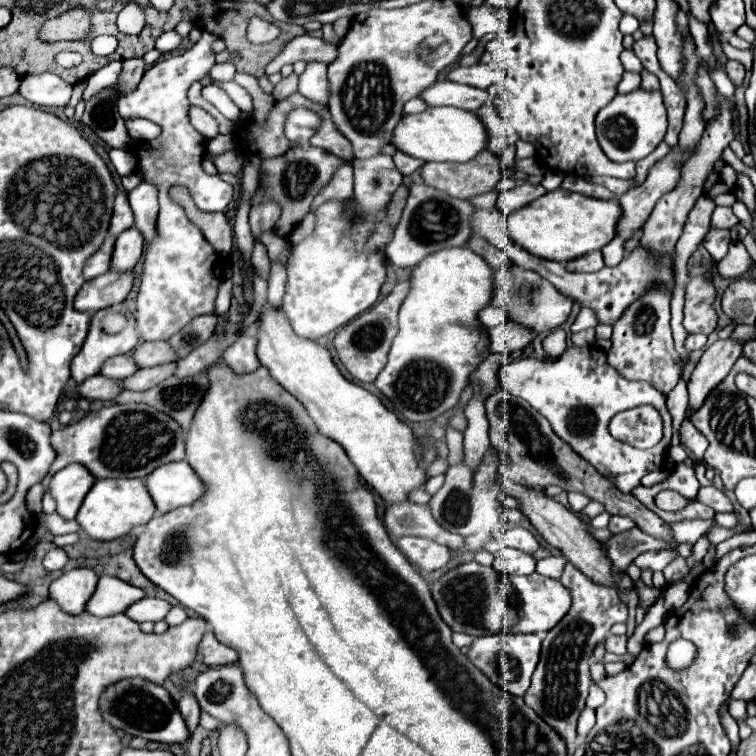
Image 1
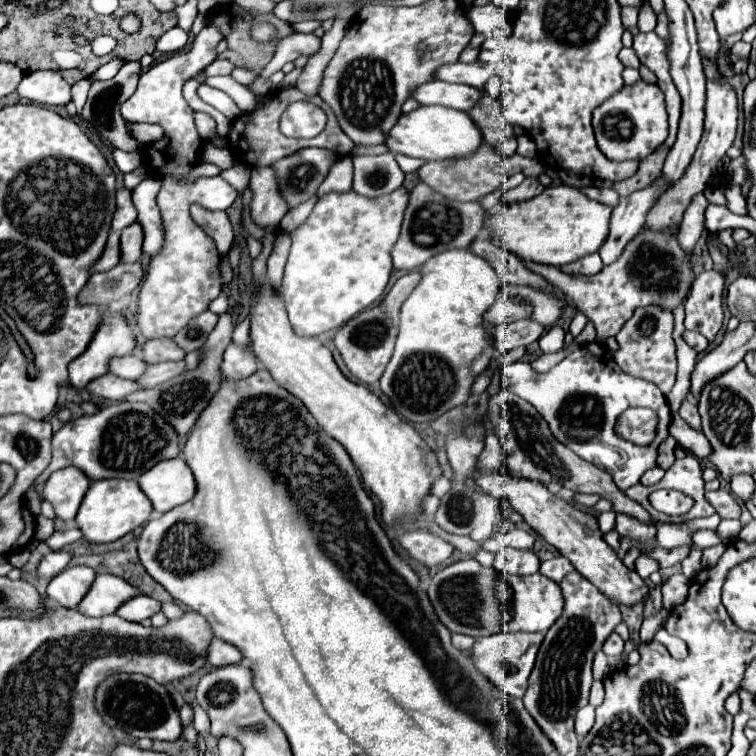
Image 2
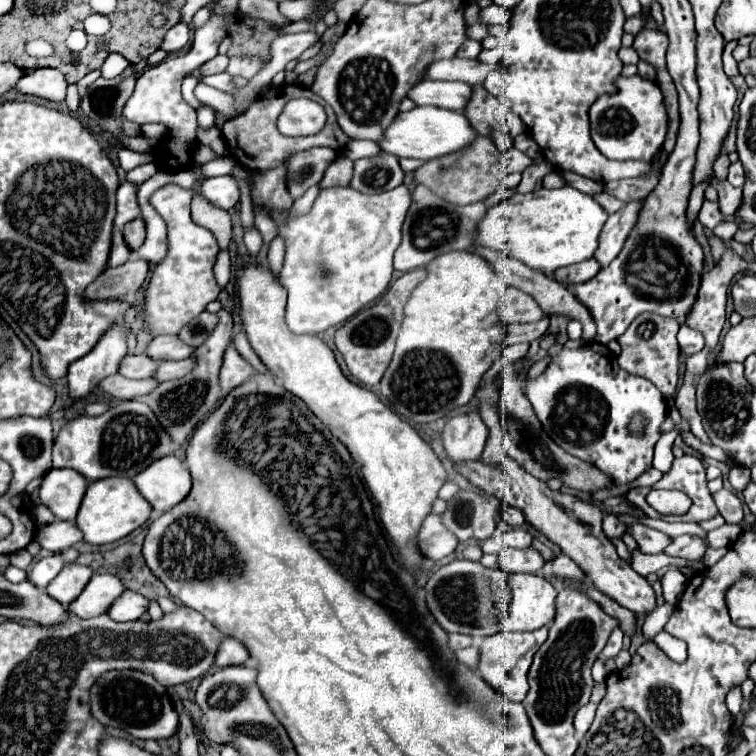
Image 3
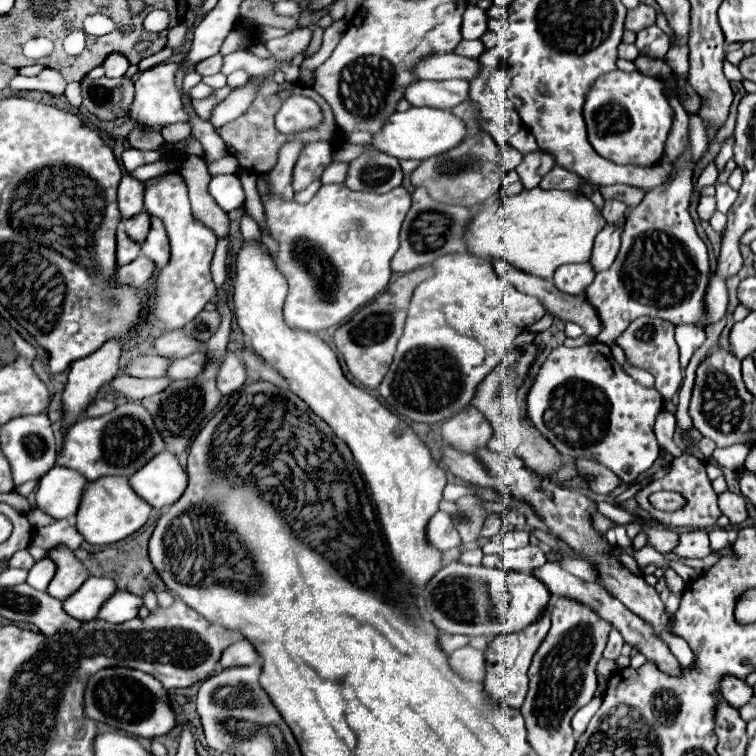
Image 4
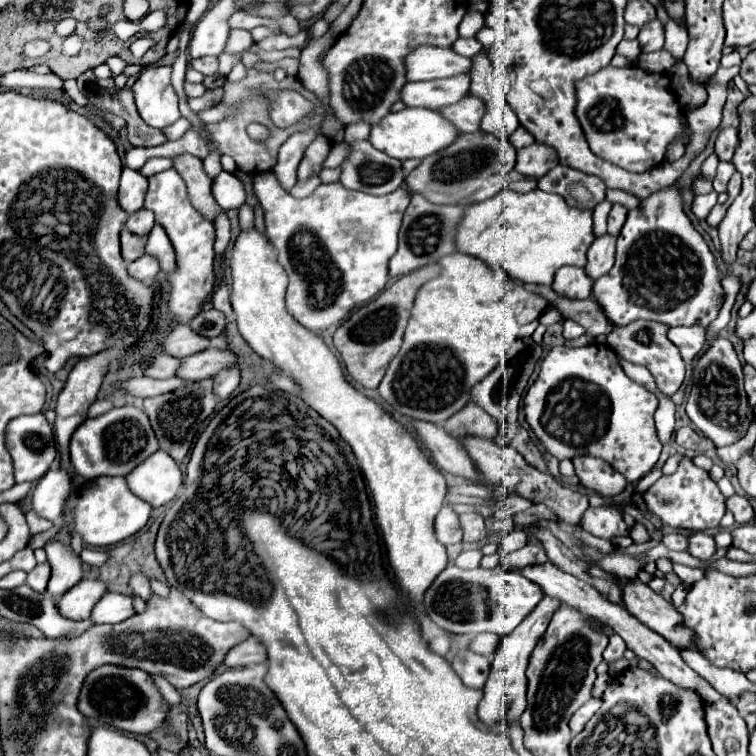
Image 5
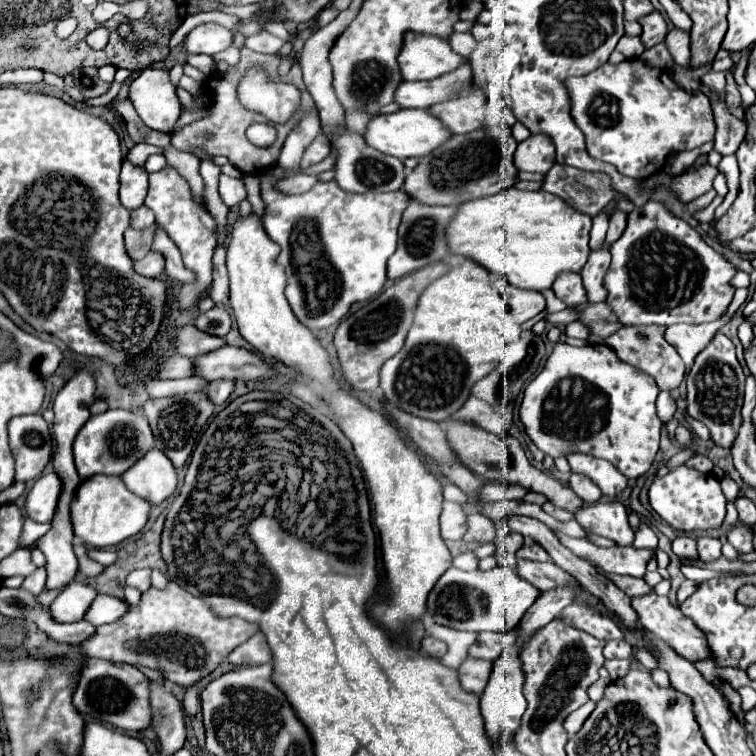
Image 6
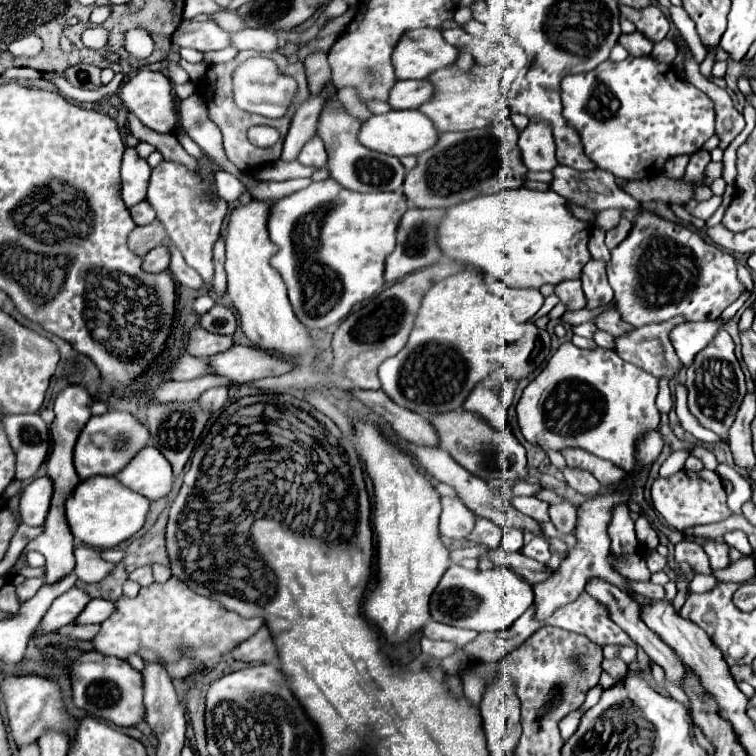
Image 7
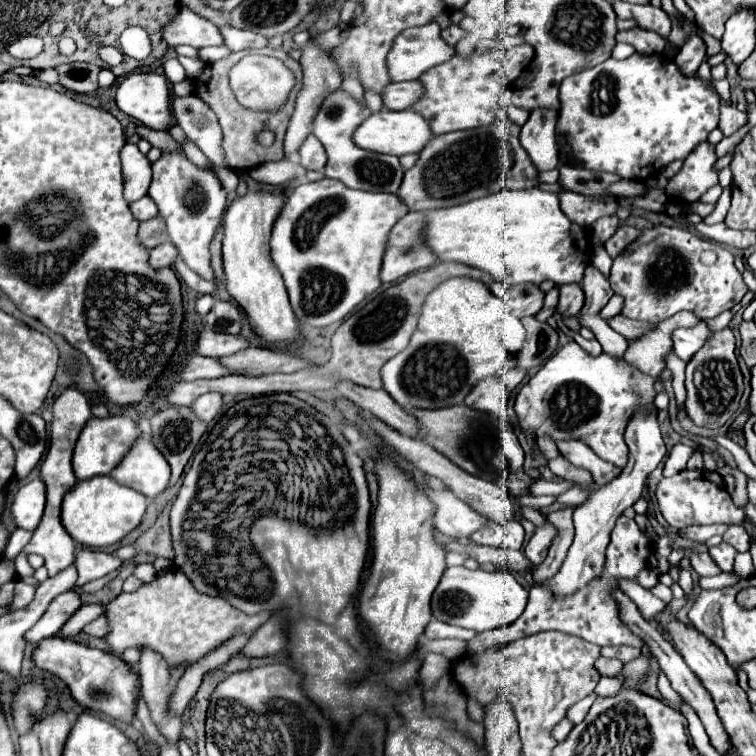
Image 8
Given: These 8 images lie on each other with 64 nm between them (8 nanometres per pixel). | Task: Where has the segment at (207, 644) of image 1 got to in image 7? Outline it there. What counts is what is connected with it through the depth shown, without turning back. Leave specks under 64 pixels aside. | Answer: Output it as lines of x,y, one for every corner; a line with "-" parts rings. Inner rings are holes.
262,626
250,640
246,640
238,648
234,648
230,656
240,662
274,662
276,648
274,648
268,628

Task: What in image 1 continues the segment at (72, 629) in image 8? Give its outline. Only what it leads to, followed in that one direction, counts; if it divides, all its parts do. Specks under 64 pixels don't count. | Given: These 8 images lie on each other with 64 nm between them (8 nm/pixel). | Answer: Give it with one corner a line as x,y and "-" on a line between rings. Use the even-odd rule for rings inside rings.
142,598
134,606
130,606
126,616
130,616
136,622
146,622
146,620
158,622
158,620
166,618
170,608
172,606
166,600
160,600
160,598

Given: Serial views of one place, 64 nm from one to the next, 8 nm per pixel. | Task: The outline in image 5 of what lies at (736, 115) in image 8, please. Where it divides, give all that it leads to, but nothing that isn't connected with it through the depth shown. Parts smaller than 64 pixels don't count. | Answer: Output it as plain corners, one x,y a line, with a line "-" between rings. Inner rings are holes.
673,20
664,25
664,49
672,54
676,60
682,60
689,42
688,31
685,26
680,26
-
726,128
720,132
716,140
716,156
718,160
732,160
732,154
738,146
738,130
736,128

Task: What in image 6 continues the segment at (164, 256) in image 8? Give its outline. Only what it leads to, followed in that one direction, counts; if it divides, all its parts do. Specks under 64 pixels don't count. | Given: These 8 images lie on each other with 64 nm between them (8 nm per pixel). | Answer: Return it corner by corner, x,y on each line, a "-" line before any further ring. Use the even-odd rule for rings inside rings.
148,252
142,260
134,262
134,270
146,278
158,278
164,272
164,258
158,252

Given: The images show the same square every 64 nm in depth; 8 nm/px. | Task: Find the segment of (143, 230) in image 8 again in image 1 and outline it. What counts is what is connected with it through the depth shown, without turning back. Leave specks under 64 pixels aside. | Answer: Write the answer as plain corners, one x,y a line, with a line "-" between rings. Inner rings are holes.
106,236
104,244
86,260
84,264
84,280
94,280
96,276
104,274
110,266
110,256
114,250
114,236

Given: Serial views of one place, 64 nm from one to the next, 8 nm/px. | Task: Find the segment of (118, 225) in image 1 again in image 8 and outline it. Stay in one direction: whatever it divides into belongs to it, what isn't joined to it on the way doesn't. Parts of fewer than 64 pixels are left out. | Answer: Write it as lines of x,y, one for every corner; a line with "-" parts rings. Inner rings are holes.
126,144
120,156
122,156
122,176
124,176
124,198
128,202
136,202
148,192
152,178
150,162
138,150
136,144

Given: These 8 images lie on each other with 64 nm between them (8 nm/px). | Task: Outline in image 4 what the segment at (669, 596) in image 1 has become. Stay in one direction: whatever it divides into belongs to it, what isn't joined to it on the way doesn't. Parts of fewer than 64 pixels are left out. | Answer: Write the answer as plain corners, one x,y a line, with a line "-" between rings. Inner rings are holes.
666,568
664,572
664,578
666,578
666,586
668,586
668,590
670,590
670,594
674,594
674,596
680,596
682,594
682,590
684,590
684,580
674,572
672,568

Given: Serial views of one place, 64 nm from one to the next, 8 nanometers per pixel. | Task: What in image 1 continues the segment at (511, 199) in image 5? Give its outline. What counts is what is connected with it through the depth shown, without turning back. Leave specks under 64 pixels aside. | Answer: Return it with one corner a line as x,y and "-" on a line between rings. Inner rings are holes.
558,188
534,200
534,204
528,204
522,208
522,212
508,216
506,226
514,242
526,248
530,254
546,260
568,262
610,244
618,234
620,218
622,206
618,200
598,200

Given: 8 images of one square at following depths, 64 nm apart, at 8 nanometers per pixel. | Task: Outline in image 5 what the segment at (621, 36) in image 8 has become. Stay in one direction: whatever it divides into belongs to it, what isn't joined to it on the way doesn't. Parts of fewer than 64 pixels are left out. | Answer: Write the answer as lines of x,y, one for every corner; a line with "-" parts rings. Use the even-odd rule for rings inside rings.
622,40
618,44
618,54
620,56
626,56
628,60
636,60
638,54
640,54
640,44
638,40

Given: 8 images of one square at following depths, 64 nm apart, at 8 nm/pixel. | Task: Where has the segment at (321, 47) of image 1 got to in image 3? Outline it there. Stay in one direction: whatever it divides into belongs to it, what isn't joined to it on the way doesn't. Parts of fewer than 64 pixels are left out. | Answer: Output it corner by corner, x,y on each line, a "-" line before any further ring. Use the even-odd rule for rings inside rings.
300,32
300,34
282,34
272,42
272,60
254,76
248,86
240,88
240,94
236,96
236,108
238,114
242,114
246,110
246,102
252,102
258,98
258,90
262,86
271,84
272,78
284,70
284,66
290,60
296,60
304,50
308,50
310,46
314,46
320,40
320,36
316,32

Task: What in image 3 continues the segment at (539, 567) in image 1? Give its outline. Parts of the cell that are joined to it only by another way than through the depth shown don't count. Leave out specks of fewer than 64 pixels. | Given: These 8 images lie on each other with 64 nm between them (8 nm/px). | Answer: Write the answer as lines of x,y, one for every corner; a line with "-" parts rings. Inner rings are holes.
560,554
554,560
546,562
542,568
542,574
550,580
564,580
564,578
584,578
584,574
580,572
580,568
566,556

